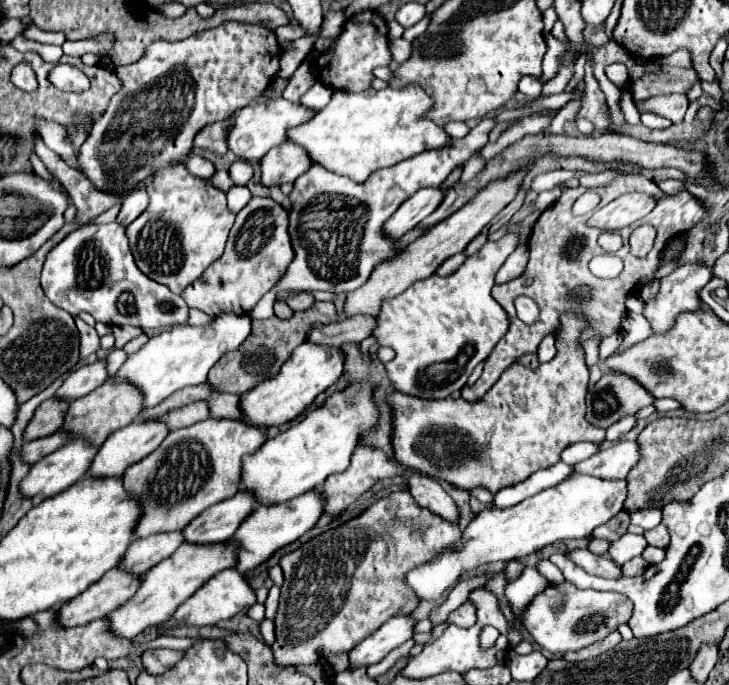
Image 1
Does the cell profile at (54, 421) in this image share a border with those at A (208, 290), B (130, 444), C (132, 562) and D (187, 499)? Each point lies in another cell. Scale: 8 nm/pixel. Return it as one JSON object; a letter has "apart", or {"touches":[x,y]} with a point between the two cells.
{"A":"apart","B":"apart","C":"apart","D":"apart"}

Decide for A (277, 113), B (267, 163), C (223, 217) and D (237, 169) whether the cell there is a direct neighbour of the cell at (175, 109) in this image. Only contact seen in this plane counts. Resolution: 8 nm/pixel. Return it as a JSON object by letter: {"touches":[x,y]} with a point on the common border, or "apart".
{"A":{"touches":[241,108]},"B":"apart","C":{"touches":[166,166]},"D":"apart"}

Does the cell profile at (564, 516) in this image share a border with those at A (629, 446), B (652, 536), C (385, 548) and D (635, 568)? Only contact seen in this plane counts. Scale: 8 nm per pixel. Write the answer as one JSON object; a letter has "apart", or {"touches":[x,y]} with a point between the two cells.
{"A":{"touches":[599,477]},"B":"apart","C":{"touches":[423,565]},"D":"apart"}

